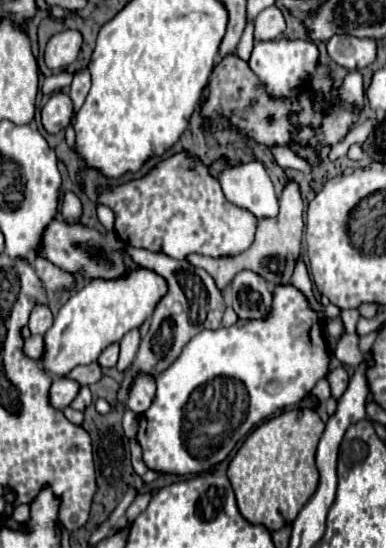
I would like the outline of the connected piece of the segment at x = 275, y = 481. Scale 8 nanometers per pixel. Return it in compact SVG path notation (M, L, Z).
M296 408L262 422L244 440L228 466L228 478L236 494L238 510L248 522L262 524L270 532L294 522L318 486L314 454L322 432L324 422L314 410Z

